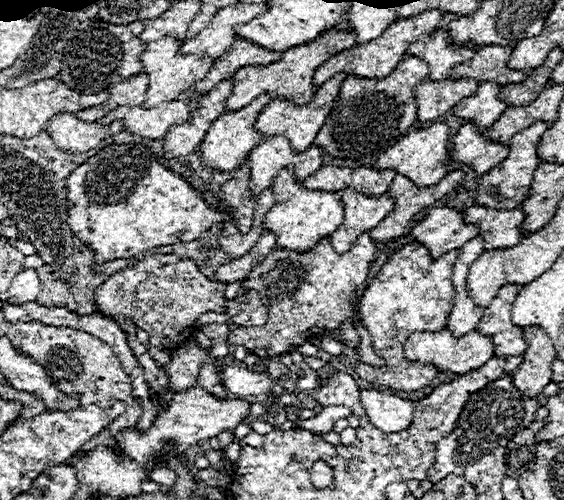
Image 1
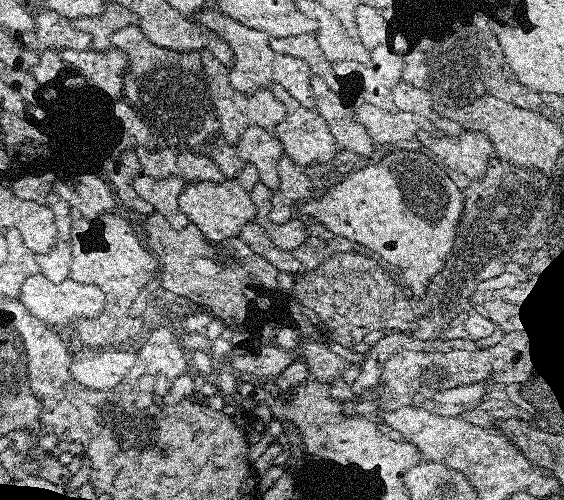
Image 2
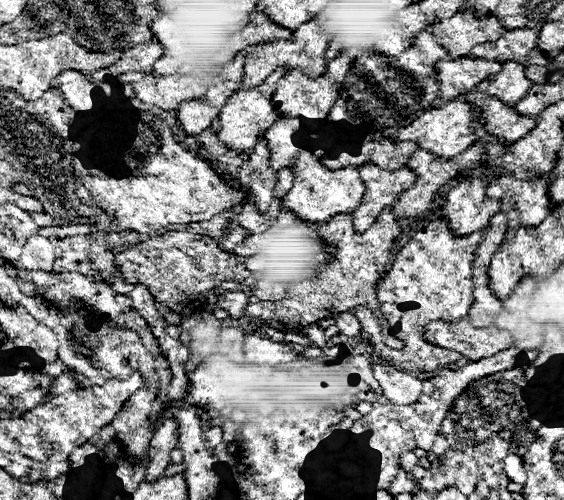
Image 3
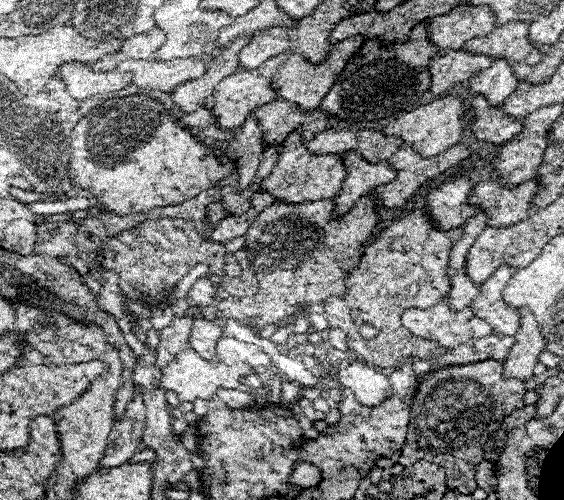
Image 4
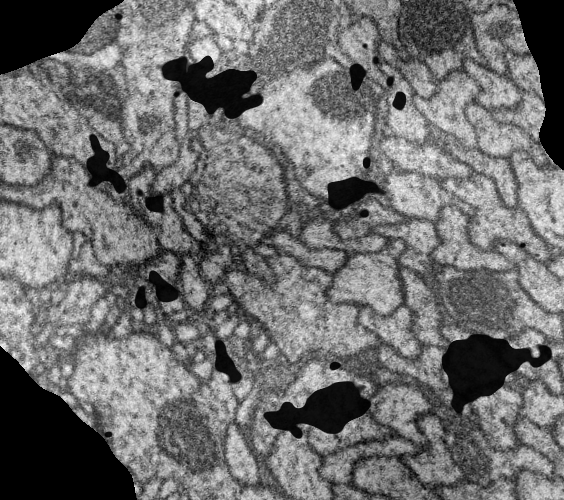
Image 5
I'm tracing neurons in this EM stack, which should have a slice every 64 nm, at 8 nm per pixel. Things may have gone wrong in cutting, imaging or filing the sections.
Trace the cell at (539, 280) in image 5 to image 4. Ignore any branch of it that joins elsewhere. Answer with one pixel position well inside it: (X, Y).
(394, 28)

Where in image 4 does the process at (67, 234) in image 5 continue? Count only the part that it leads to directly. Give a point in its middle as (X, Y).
(112, 499)

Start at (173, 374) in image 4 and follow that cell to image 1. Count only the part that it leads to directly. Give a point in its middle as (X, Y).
(194, 416)

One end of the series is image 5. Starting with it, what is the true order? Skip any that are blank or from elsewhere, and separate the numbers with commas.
5, 2, 1, 3, 4

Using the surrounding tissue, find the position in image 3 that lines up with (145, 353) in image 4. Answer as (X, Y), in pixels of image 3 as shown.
(180, 361)

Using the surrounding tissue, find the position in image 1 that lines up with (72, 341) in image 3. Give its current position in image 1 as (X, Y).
(52, 366)

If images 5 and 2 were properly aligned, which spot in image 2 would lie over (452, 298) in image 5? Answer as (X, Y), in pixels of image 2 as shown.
(184, 139)

